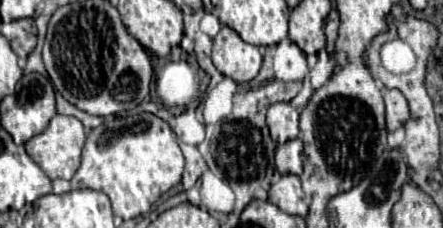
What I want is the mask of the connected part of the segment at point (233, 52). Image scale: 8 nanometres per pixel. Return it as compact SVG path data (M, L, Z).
M221 27L213 39L213 63L217 71L235 83L251 81L261 69L261 53L255 45L245 43L231 27Z

